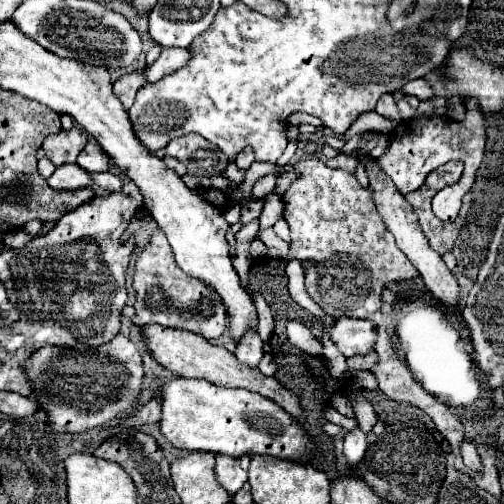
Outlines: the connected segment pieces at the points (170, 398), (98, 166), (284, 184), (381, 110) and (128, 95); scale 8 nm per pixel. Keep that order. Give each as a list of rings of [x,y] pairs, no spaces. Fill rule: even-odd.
[[[175,377],[167,383],[161,383],[157,389],[157,395],[161,399],[159,431],[177,449],[209,451],[209,453],[221,453],[221,455],[231,455],[231,457],[241,457],[245,453],[251,453],[251,455],[261,453],[261,455],[273,455],[279,459],[305,459],[305,457],[311,457],[315,451],[315,443],[303,431],[299,421],[289,417],[273,401],[269,401],[253,391],[217,389],[217,385],[209,385],[207,381]]]
[[[89,141],[81,151],[81,155],[77,157],[77,165],[89,173],[109,171],[109,157],[95,141]]]
[[[287,169],[285,173],[281,173],[279,179],[277,179],[277,191],[283,193],[293,183],[293,179],[297,179],[298,176],[299,173],[297,171],[291,171],[291,169]]]
[[[383,95],[381,99],[379,99],[379,103],[377,103],[377,109],[375,109],[381,117],[385,117],[385,119],[401,119],[401,113],[399,113],[399,109],[397,109],[397,105],[395,105],[395,99],[393,99],[393,95]]]
[[[135,71],[135,73],[129,73],[129,75],[123,75],[119,77],[115,83],[113,83],[113,93],[115,97],[123,103],[125,109],[129,109],[135,101],[135,93],[145,85],[145,81],[141,81],[141,71]]]

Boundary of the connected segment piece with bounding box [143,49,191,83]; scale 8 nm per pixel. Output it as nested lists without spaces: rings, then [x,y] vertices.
[[[163,49],[161,55],[145,67],[143,75],[145,75],[145,81],[147,83],[155,83],[159,81],[161,77],[173,73],[175,69],[179,69],[181,65],[185,65],[185,61],[189,59],[189,49]]]

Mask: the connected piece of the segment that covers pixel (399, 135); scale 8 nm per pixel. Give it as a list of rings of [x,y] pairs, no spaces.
[[[469,101],[469,113],[463,121],[453,121],[447,115],[417,115],[409,121],[403,121],[401,127],[395,127],[389,133],[389,147],[385,153],[377,159],[377,165],[381,171],[385,171],[399,193],[407,195],[415,191],[421,183],[425,183],[425,177],[445,165],[447,161],[461,161],[465,165],[461,179],[455,183],[455,197],[463,197],[463,191],[469,191],[469,187],[475,181],[475,173],[479,163],[483,161],[485,153],[485,141],[487,141],[487,131],[485,131],[485,117],[479,109],[477,101]]]

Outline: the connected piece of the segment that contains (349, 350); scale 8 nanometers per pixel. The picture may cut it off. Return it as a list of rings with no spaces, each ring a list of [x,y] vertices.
[[[337,317],[329,335],[335,347],[345,357],[373,351],[373,345],[377,339],[375,325],[371,325],[371,321],[353,319],[353,317]]]

